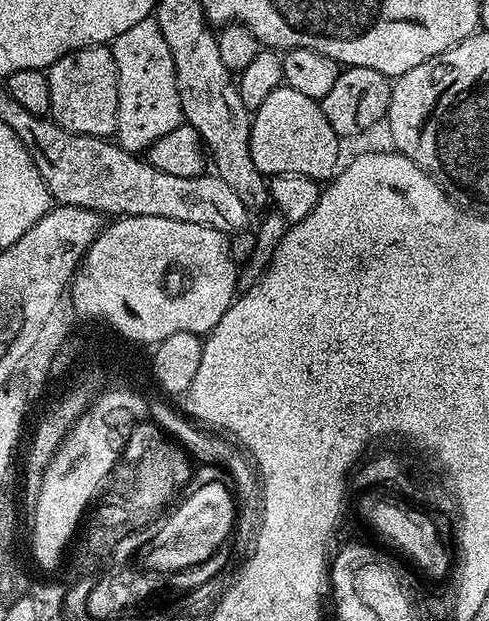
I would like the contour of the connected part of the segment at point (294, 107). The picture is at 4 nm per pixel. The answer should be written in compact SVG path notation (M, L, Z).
M281 86L273 89L265 102L251 116L251 136L245 145L249 162L260 176L301 173L316 181L327 181L336 174L338 143L341 136L329 125L320 100L297 93L297 89Z

